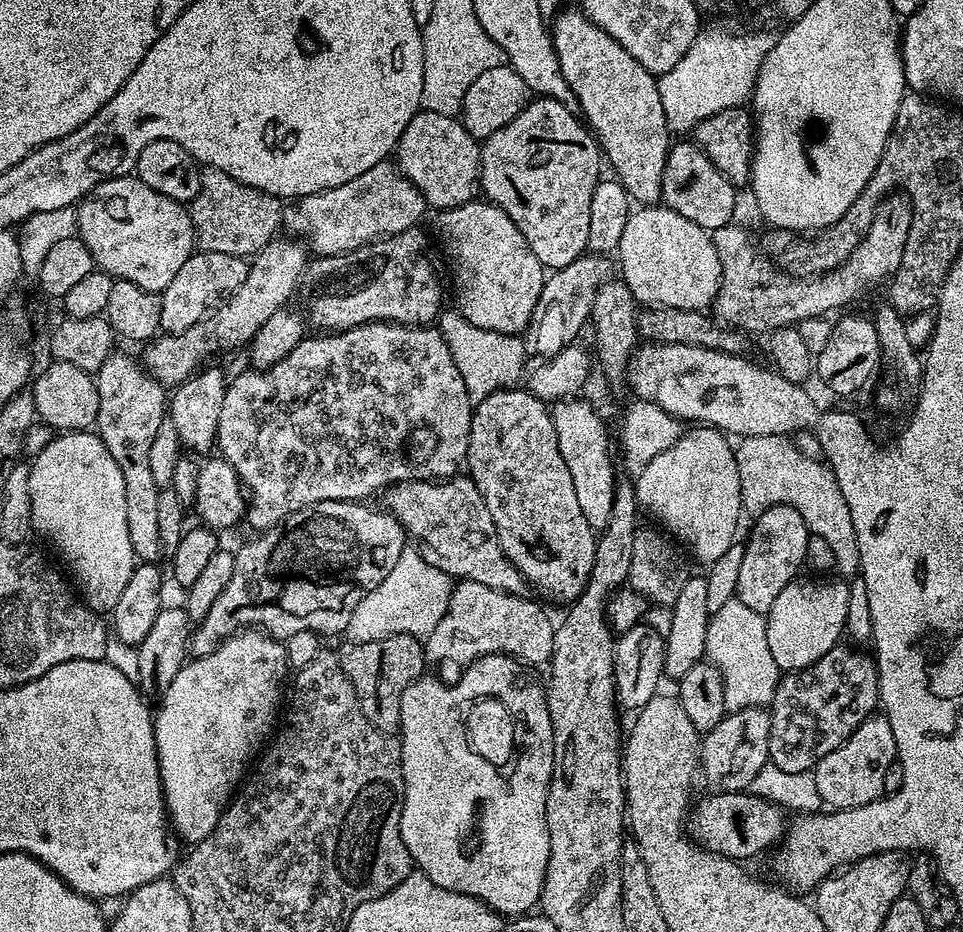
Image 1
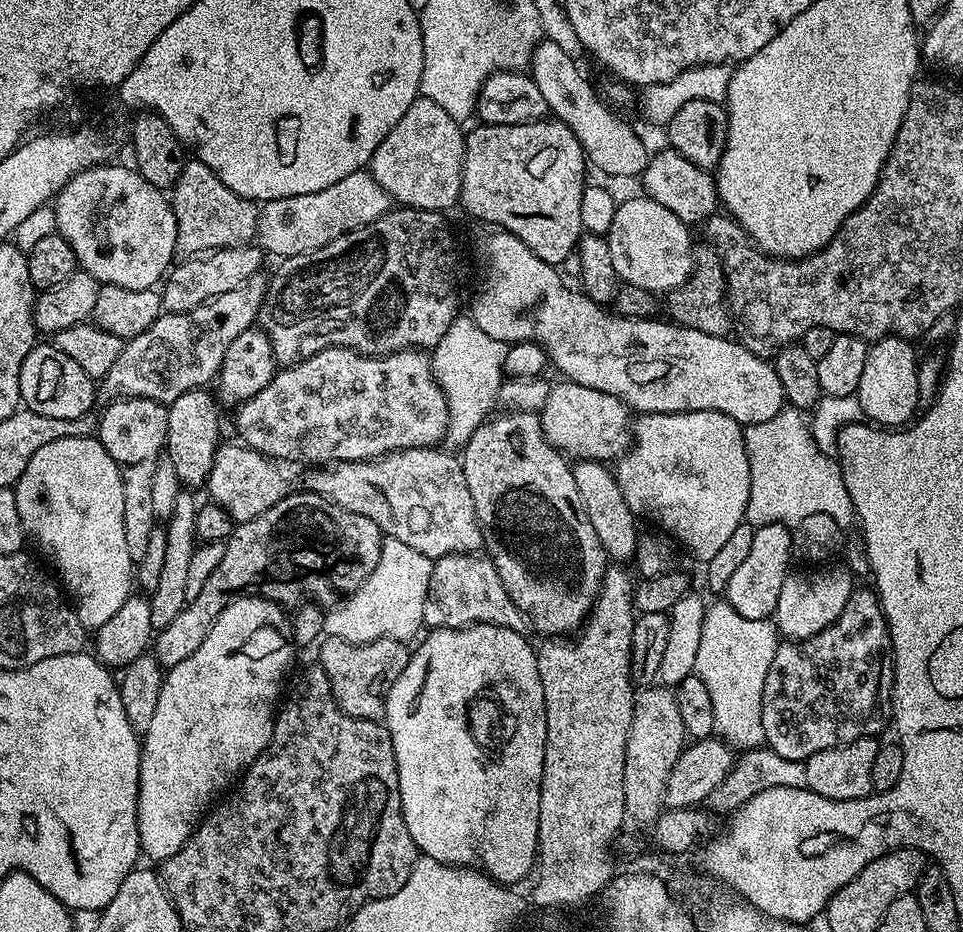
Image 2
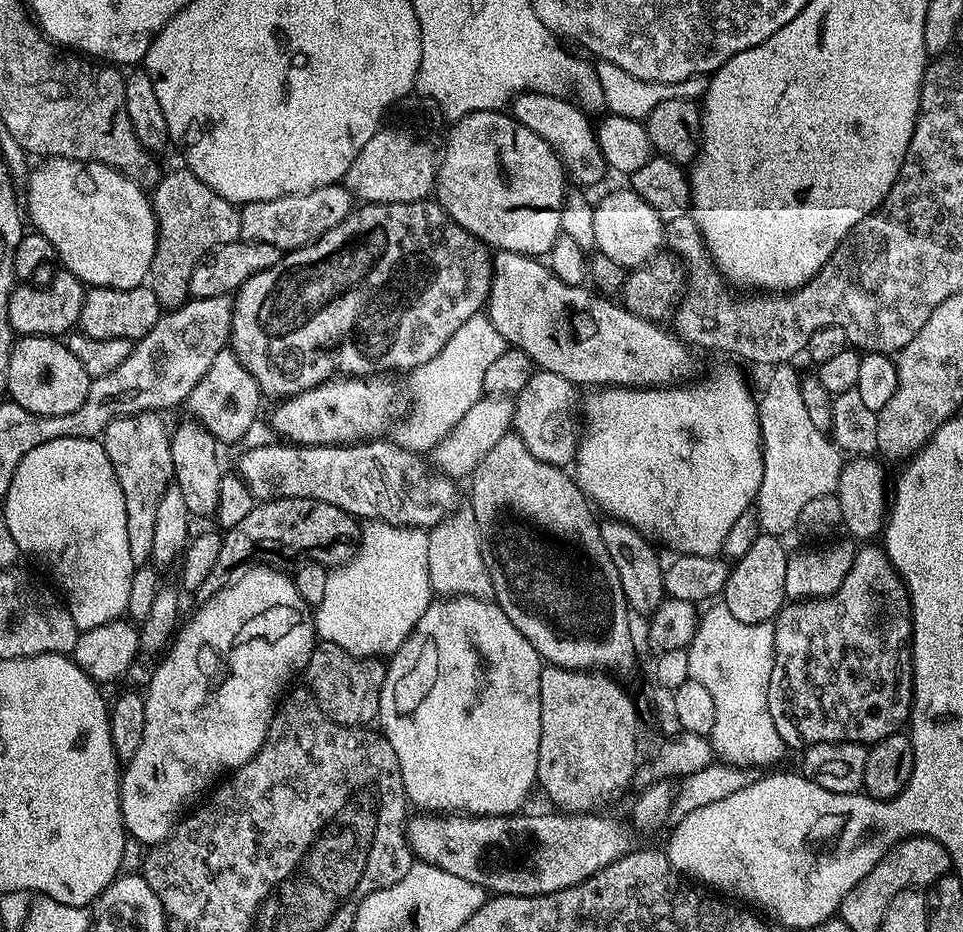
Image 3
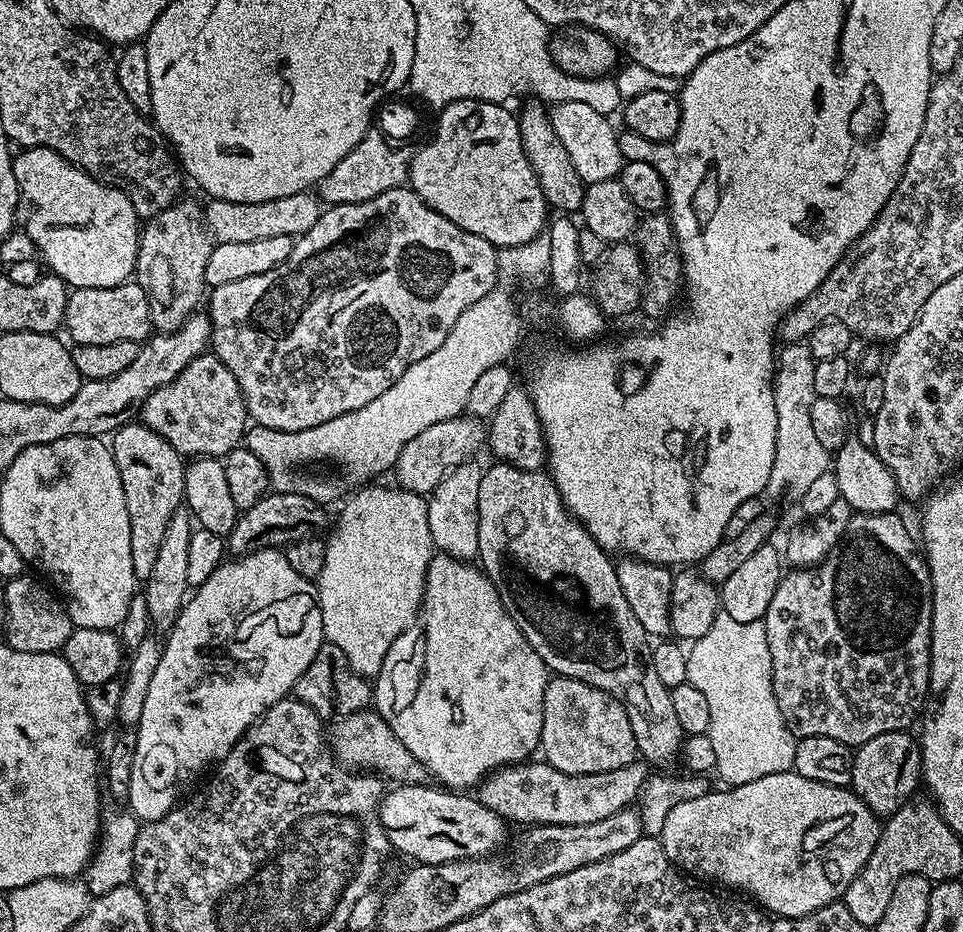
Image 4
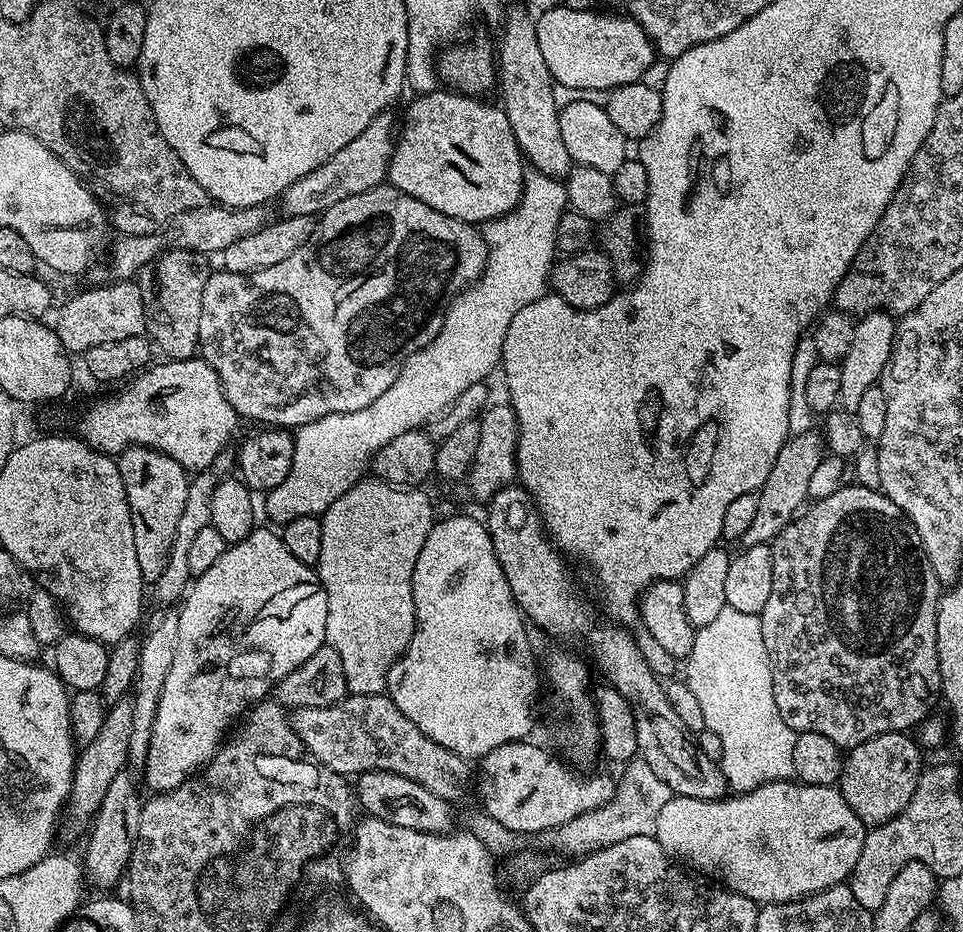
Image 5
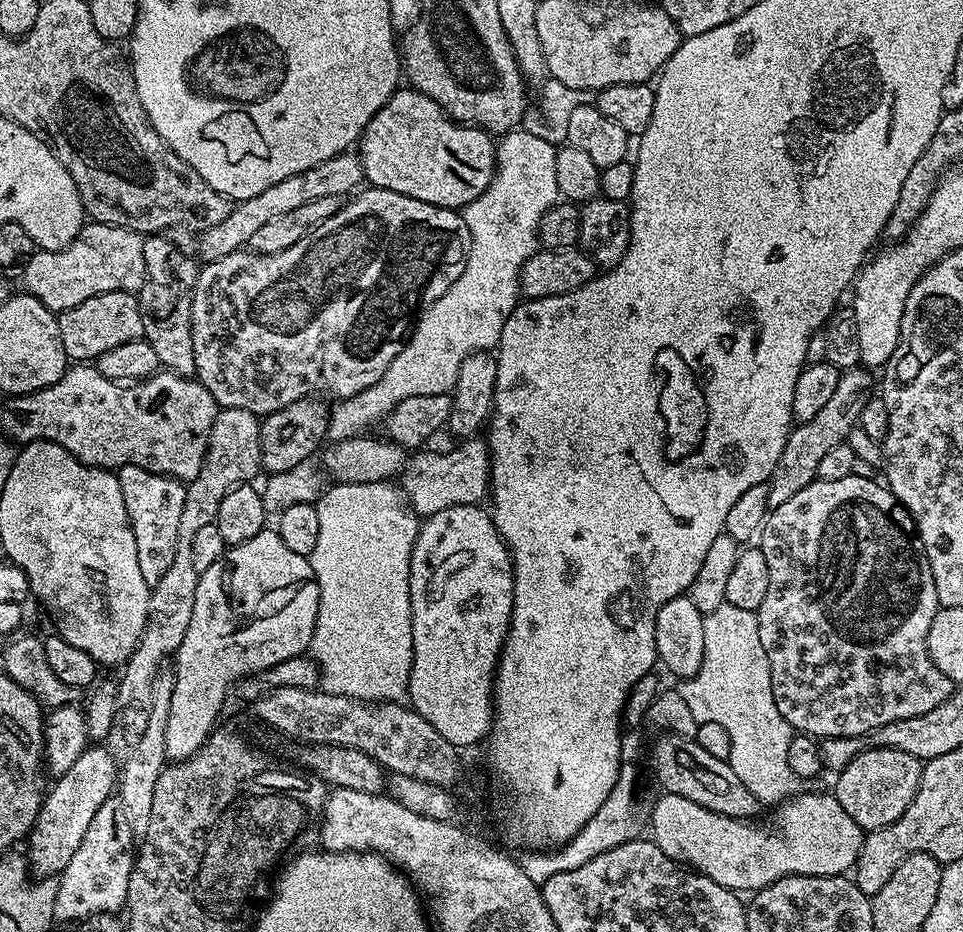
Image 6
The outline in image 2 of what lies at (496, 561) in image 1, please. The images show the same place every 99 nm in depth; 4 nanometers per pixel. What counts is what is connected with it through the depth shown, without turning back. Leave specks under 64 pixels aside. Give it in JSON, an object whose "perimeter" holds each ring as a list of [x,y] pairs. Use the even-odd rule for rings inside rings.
{"perimeter":[[[439,447],[407,448],[374,460],[341,460],[327,466],[312,466],[305,471],[308,473],[304,476],[303,487],[342,506],[342,510],[370,518],[370,522],[377,524],[387,539],[406,542],[410,550],[418,550],[433,562],[439,556],[449,556],[451,552],[476,554],[483,549],[484,535],[474,510],[474,498],[470,498],[470,486],[466,486],[463,463],[452,456],[455,455],[451,451]]]}

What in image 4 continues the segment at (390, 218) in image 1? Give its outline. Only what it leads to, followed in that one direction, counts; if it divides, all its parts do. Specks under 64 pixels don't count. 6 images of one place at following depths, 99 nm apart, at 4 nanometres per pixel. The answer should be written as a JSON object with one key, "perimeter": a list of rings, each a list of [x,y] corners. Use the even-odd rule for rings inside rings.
{"perimeter":[[[311,191],[274,198],[270,202],[226,202],[209,199],[203,205],[204,226],[218,244],[226,242],[254,242],[261,238],[299,238],[318,222],[322,204]]]}

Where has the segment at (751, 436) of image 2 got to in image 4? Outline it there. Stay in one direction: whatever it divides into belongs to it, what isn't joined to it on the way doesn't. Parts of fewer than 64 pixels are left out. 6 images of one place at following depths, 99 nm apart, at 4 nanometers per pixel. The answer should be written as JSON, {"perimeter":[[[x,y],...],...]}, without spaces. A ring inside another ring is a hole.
{"perimeter":[[[807,343],[787,344],[779,349],[773,373],[778,428],[775,430],[774,466],[767,489],[776,494],[785,491],[792,498],[800,497],[815,479],[829,469],[832,462],[830,453],[817,441],[811,423],[810,410],[817,398],[814,390],[815,365],[816,360],[810,354]]]}

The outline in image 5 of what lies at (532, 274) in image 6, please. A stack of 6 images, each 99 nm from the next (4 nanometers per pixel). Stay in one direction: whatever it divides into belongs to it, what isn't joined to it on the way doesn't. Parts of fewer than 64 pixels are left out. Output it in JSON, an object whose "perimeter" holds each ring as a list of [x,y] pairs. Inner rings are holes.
{"perimeter":[[[625,204],[617,207],[608,217],[604,228],[599,229],[598,244],[608,251],[589,250],[574,252],[557,259],[552,266],[550,288],[575,308],[597,308],[605,304],[617,291],[616,276],[612,273],[612,264],[620,268],[628,282],[639,280],[642,271],[642,241],[646,236],[646,208],[644,204]],[[605,227],[605,228],[604,228]],[[564,259],[564,260],[563,260]]]}

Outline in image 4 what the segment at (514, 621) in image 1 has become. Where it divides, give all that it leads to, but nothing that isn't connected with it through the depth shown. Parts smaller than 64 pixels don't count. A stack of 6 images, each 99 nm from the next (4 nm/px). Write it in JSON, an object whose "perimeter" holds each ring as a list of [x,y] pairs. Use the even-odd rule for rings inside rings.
{"perimeter":[[[476,462],[460,464],[438,482],[436,489],[427,497],[428,521],[433,545],[441,553],[457,558],[472,558],[480,551],[478,546],[478,489],[482,486],[485,469]]]}

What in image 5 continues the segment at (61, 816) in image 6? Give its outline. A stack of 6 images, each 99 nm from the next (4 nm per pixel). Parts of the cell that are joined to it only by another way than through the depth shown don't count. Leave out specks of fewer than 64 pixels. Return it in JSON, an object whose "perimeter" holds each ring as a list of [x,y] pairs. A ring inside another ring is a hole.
{"perimeter":[[[123,698],[105,711],[104,724],[94,740],[79,749],[68,803],[62,813],[62,836],[66,839],[76,840],[80,835],[81,839],[89,831],[96,811],[102,806],[102,798],[106,798],[110,782],[114,782],[117,774],[128,764],[128,747],[133,726],[134,706],[131,699]]]}

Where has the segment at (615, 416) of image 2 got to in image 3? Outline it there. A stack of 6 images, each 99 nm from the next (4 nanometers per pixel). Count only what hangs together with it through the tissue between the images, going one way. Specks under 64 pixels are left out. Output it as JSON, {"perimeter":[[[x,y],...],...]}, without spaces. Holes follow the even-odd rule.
{"perimeter":[[[536,370],[526,386],[514,397],[516,409],[512,419],[515,435],[521,436],[534,458],[553,464],[555,468],[571,465],[576,459],[582,435],[582,408],[576,404],[577,385],[571,384],[562,374]]]}

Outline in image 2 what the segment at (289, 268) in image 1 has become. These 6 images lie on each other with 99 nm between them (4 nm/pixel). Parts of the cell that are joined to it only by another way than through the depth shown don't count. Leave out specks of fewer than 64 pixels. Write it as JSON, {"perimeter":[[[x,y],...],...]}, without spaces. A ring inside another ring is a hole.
{"perimeter":[[[263,271],[255,272],[247,284],[189,312],[164,312],[150,330],[125,343],[114,366],[99,381],[99,399],[111,402],[141,396],[167,406],[190,390],[211,385],[224,366],[226,350],[230,350],[234,338],[257,323],[268,289],[269,277],[264,275]]]}

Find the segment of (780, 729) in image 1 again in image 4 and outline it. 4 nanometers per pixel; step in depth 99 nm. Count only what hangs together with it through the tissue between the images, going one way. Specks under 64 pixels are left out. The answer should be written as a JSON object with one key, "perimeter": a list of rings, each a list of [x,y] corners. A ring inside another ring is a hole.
{"perimeter":[[[891,512],[856,514],[849,519],[848,530],[844,533],[842,543],[820,564],[810,568],[788,570],[781,575],[778,590],[770,598],[770,606],[764,615],[766,642],[770,646],[772,659],[772,689],[782,710],[782,718],[788,729],[797,737],[821,736],[834,738],[849,746],[859,746],[870,742],[878,734],[903,732],[911,729],[912,723],[921,715],[920,707],[929,695],[930,678],[930,642],[932,641],[932,576],[928,573],[927,563],[918,547],[917,541],[904,529],[904,524]]]}

